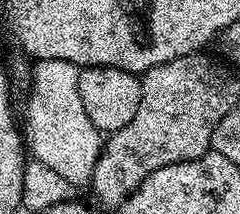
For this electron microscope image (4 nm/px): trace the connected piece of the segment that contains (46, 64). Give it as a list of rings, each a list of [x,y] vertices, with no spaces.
[[[44,59],[32,68],[26,104],[26,126],[24,137],[27,149],[33,159],[49,166],[74,188],[87,185],[93,176],[94,166],[103,148],[102,133],[86,115],[78,94],[79,65],[64,59]]]

